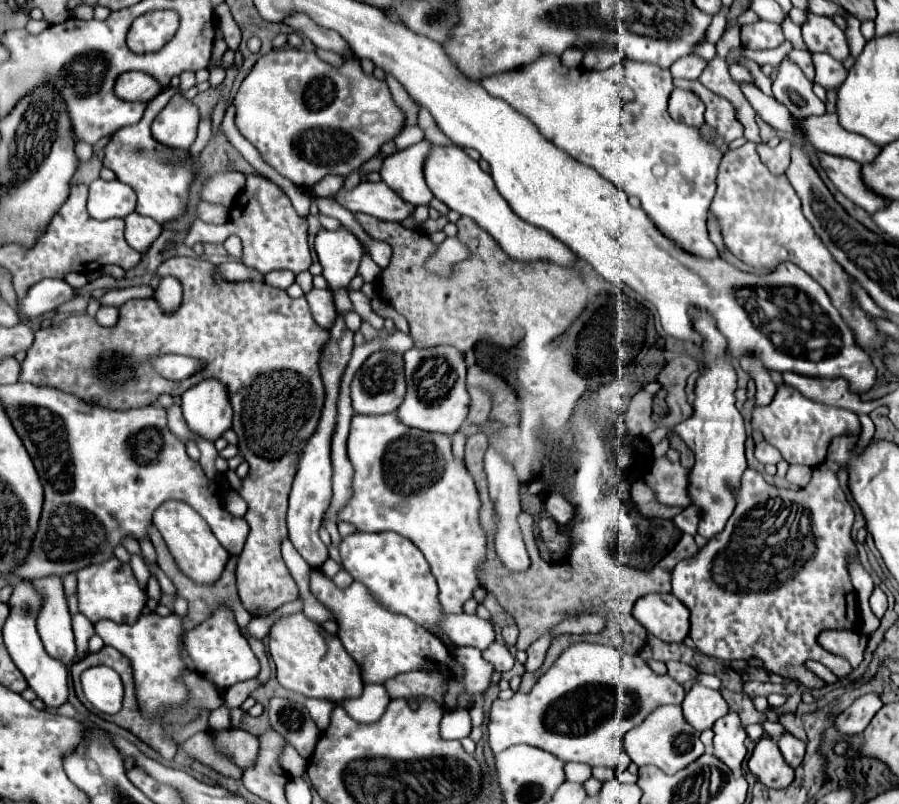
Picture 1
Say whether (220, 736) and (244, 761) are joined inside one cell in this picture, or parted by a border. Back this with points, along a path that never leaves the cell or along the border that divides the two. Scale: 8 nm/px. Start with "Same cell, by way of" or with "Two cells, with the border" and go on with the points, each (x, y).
Same cell, by way of (237, 744)

